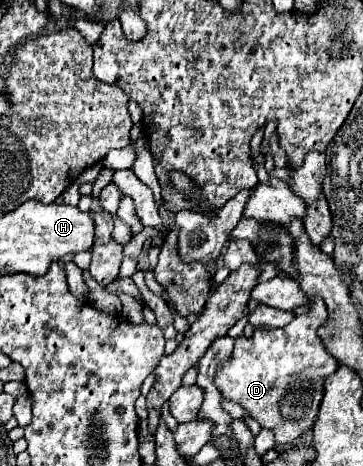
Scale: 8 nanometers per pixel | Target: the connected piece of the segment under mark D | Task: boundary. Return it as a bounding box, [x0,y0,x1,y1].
[216,296,338,446]

